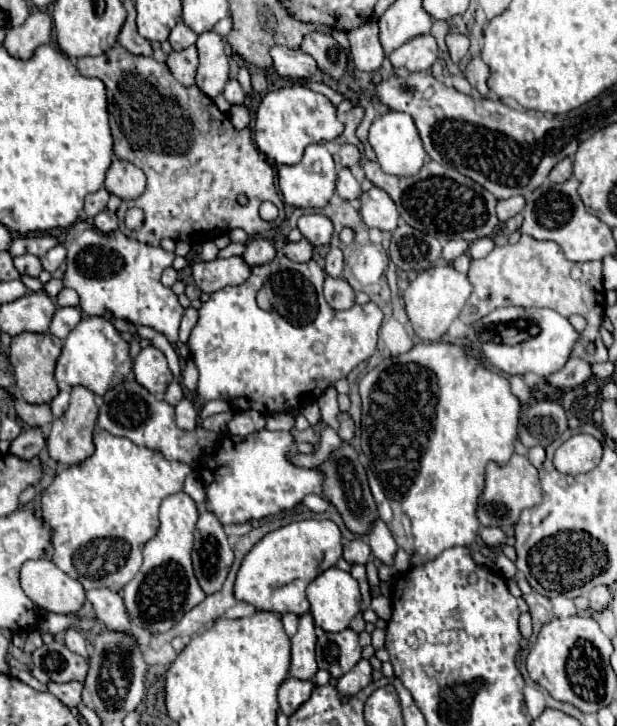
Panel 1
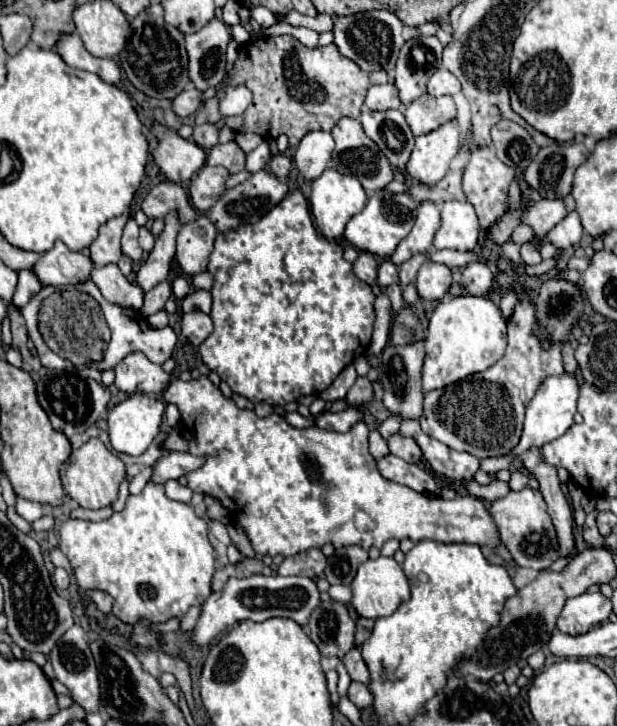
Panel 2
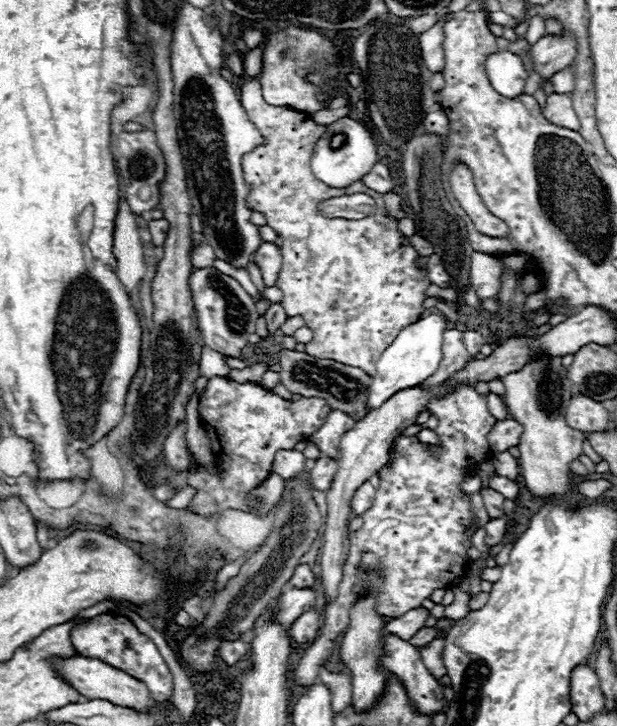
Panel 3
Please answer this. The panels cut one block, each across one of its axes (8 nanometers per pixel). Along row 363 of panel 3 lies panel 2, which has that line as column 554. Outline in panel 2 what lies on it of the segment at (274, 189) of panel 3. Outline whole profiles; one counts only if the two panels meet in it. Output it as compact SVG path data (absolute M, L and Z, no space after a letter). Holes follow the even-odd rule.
M520 300L514 308L512 318L508 320L508 346L504 356L490 366L484 374L472 374L466 376L464 380L458 380L456 384L450 384L440 390L432 390L424 394L424 412L418 418L424 434L430 438L440 440L442 444L468 452L476 458L486 458L486 456L504 456L508 454L520 440L522 434L522 422L524 422L524 410L526 404L534 398L536 388L542 384L544 378L548 376L562 376L564 366L562 366L562 342L554 342L550 336L538 338L540 332L540 320L536 316L536 306L530 300Z

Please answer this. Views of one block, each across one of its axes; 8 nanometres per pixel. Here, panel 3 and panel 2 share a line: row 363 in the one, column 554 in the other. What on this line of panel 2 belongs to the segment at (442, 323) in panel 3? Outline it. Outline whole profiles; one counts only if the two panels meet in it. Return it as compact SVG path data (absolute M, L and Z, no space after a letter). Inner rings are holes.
M564 374L562 378L546 378L538 388L536 396L532 398L532 402L526 406L524 430L518 446L514 446L510 454L518 456L528 452L530 448L542 448L544 444L560 438L574 424L572 418L576 414L576 398L578 398L578 382L574 376Z

